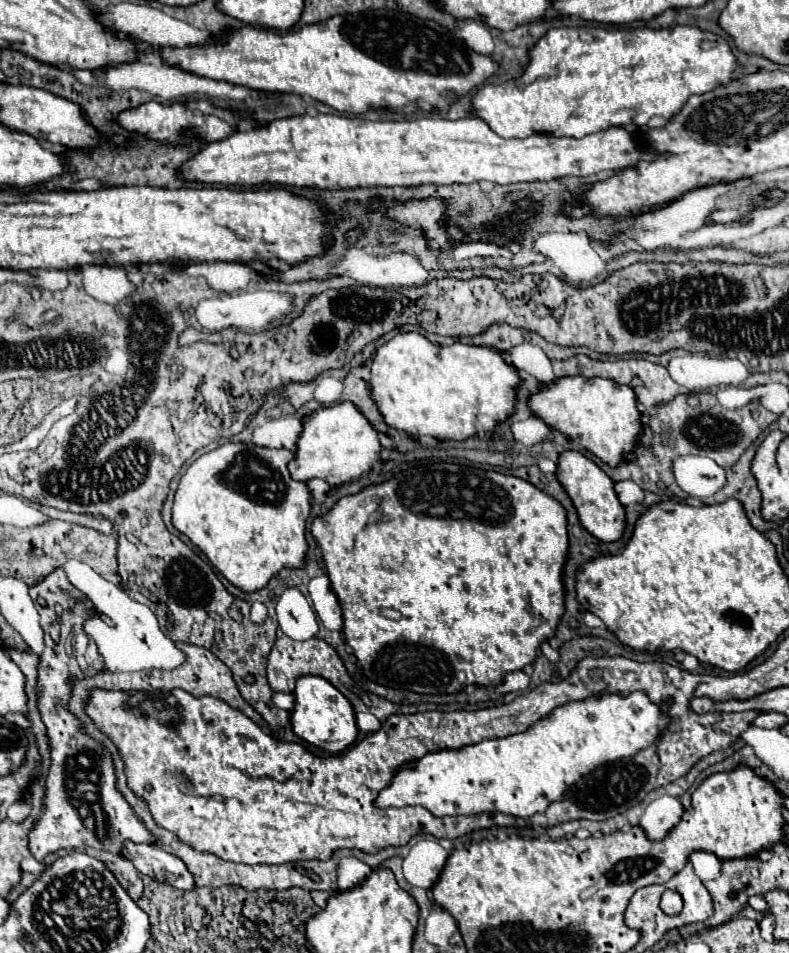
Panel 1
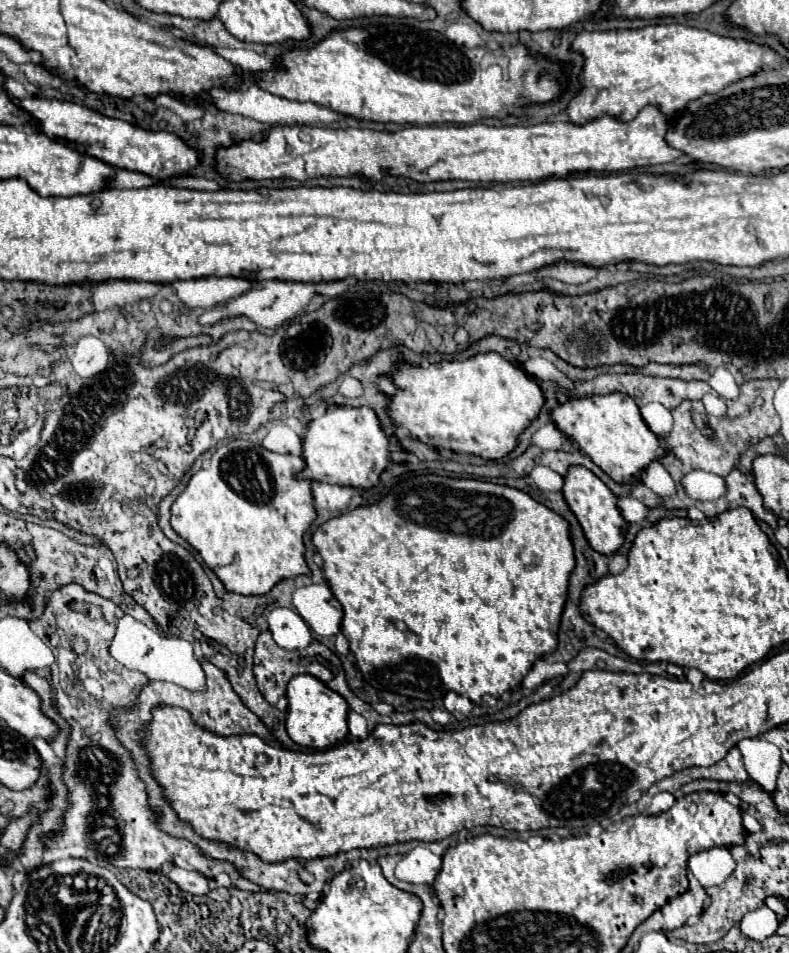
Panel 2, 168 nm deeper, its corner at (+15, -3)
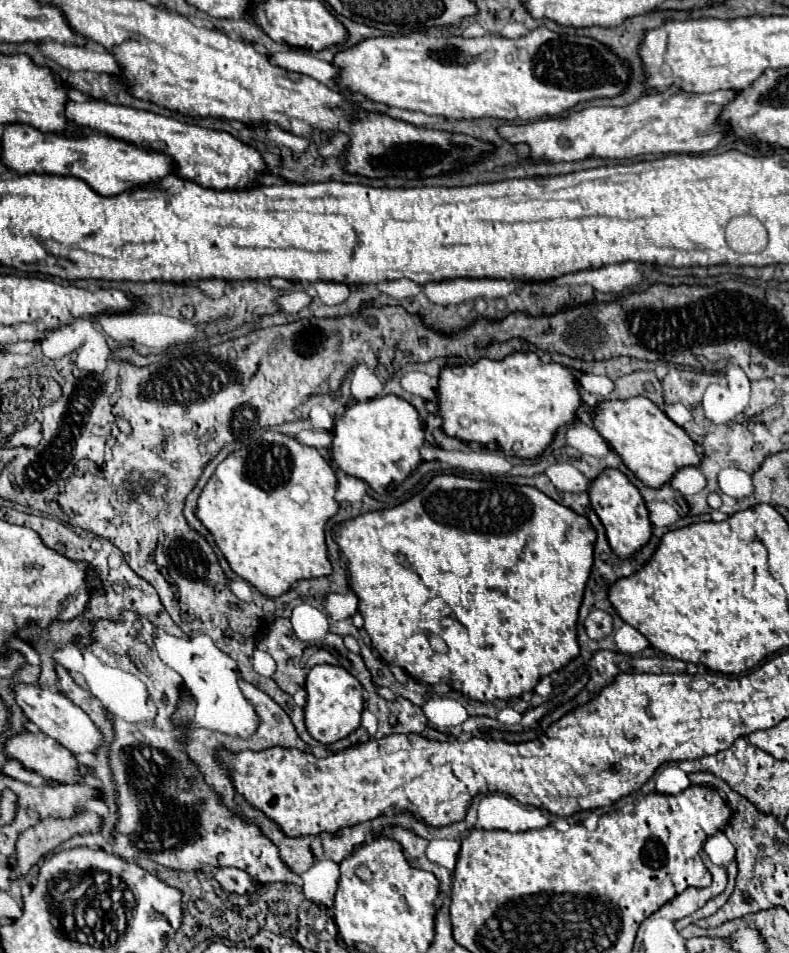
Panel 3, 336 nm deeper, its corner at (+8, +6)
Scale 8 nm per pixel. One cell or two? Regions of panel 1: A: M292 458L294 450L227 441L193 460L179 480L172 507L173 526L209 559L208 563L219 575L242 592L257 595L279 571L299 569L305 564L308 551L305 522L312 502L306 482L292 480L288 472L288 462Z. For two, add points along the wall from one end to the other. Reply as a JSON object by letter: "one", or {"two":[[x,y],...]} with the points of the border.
{"A":"one"}

